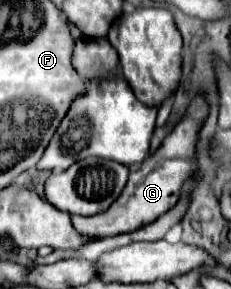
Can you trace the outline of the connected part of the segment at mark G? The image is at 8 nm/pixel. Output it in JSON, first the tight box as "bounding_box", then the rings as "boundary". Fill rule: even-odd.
{"bounding_box":[72,96,208,238],"boundary":[[[196,96],[184,118],[176,124],[176,128],[164,138],[162,146],[150,154],[142,166],[130,174],[130,180],[126,188],[122,190],[120,198],[106,210],[94,216],[72,216],[72,224],[80,234],[86,234],[90,238],[106,238],[106,236],[118,236],[124,232],[134,232],[150,222],[154,222],[158,216],[168,212],[176,202],[180,200],[182,186],[184,182],[196,172],[198,162],[196,162],[196,144],[198,144],[198,132],[208,116],[208,102],[202,96]]]}

